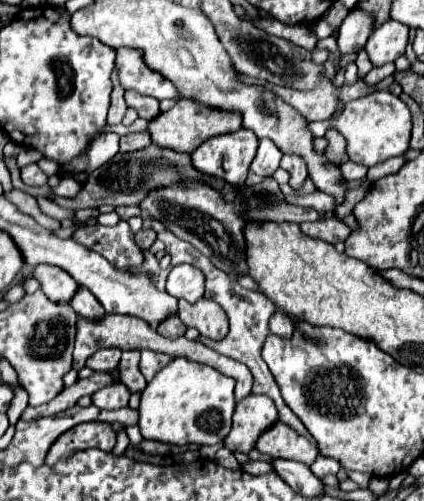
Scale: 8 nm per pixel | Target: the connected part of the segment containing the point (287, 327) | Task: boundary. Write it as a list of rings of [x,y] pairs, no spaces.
[[[275,312],[275,316],[269,320],[269,328],[275,336],[283,336],[283,338],[291,338],[295,330],[293,322],[285,314],[279,314],[279,312]]]

